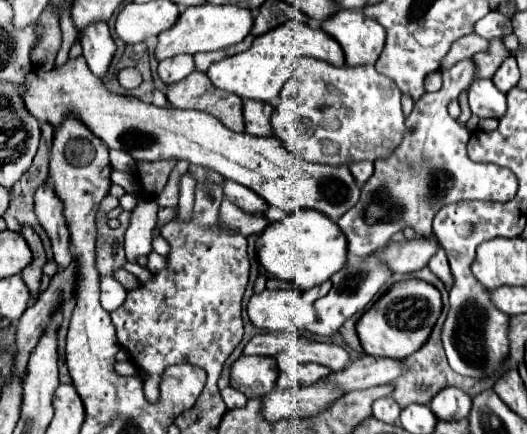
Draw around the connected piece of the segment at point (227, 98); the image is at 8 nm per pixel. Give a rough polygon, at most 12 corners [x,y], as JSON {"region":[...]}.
{"region":[[206,73],[168,87],[172,107],[198,109],[244,129],[242,99]]}

